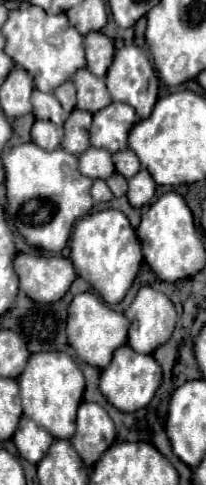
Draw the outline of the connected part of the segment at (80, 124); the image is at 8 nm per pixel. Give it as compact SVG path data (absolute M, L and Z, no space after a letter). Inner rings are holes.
M75 109L65 121L65 137L61 147L73 155L85 153L89 149L89 127L91 127L91 113Z

